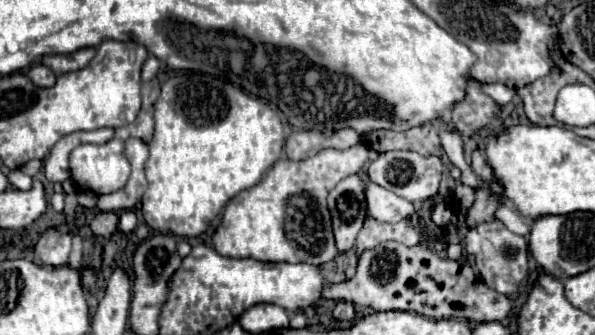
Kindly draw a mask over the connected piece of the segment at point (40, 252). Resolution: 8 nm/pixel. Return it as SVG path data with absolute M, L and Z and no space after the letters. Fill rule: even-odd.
M48 228L38 238L36 246L32 248L34 262L42 266L64 266L70 254L70 234L60 232L58 228Z

